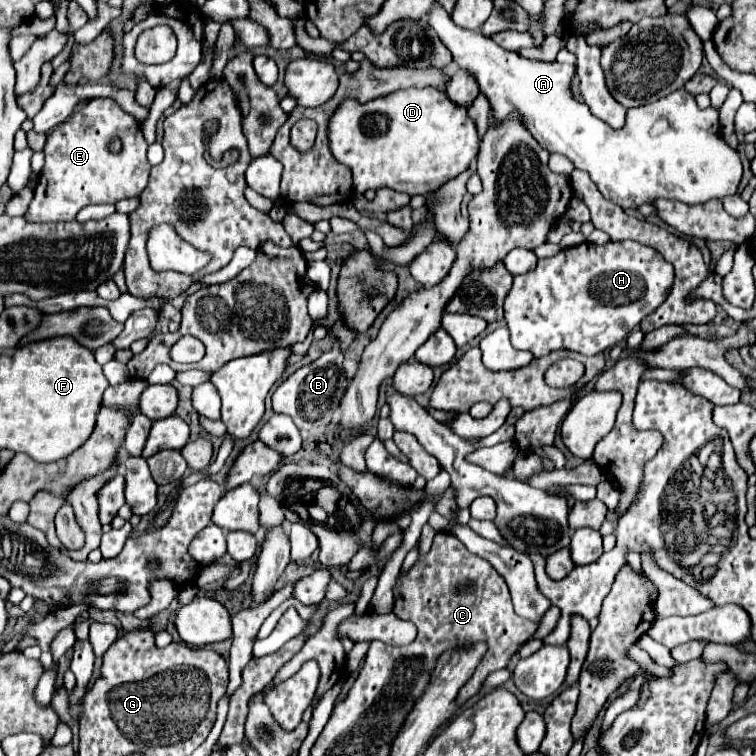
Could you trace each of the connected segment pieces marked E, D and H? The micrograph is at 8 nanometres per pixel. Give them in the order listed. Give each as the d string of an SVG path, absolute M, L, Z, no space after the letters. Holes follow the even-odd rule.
M90 99L84 107L80 107L74 115L70 115L68 121L58 125L54 131L48 133L48 143L46 143L46 163L44 169L38 177L38 185L34 191L34 199L30 203L30 211L26 213L26 219L38 221L38 223L52 223L52 221L72 221L76 213L86 207L86 205L116 205L122 199L138 197L150 175L150 163L146 161L146 139L142 135L140 123L114 99ZM114 139L122 141L122 149L114 153L110 149L110 143Z
M432 87L402 89L366 103L352 97L344 99L328 121L328 141L334 159L352 171L356 193L390 187L408 195L432 195L446 181L462 173L478 155L480 147L474 121L468 117L466 109L456 107L444 93L438 93Z
M584 241L576 247L558 251L554 257L538 259L534 271L516 275L514 285L504 303L504 317L514 347L530 351L534 357L548 355L562 347L578 351L582 355L598 355L618 345L624 337L630 335L634 327L638 327L642 317L654 313L670 295L672 285L674 267L652 247L634 241L610 241L606 245Z

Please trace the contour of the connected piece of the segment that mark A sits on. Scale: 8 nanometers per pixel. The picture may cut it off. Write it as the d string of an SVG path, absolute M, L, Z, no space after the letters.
M438 3L428 13L428 25L450 49L454 63L476 79L480 93L490 101L494 123L502 123L510 113L518 111L522 115L524 127L532 133L540 147L544 147L548 153L560 153L568 157L576 169L582 169L590 175L590 179L606 199L610 197L610 201L614 201L622 209L638 209L640 205L652 203L654 199L700 205L712 199L724 199L738 191L742 179L742 161L736 149L728 147L722 137L716 137L718 111L712 107L700 109L686 89L678 89L654 103L628 109L626 125L622 129L612 129L608 123L602 123L602 119L594 117L584 101L578 101L574 97L572 77L576 69L572 65L562 65L558 61L534 61L518 55L516 51L506 51L498 47L490 37L484 37L480 31L468 31L454 25L450 13L446 13L446 9Z

